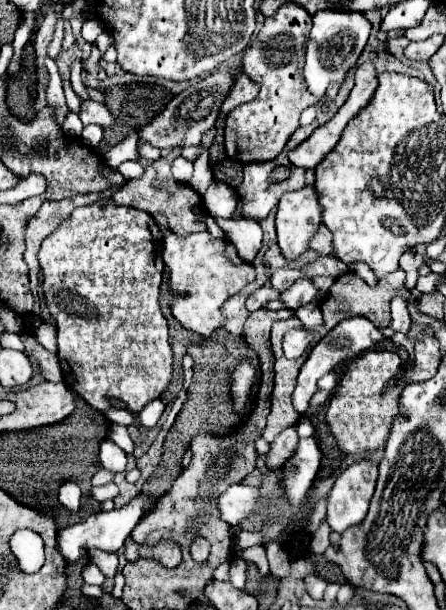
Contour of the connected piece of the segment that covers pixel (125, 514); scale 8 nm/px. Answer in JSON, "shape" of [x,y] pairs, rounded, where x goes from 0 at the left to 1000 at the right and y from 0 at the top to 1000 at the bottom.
{"shape":[[[307,811],[285,831],[276,834],[253,834],[244,841],[213,841],[204,844],[195,854],[186,857],[173,857],[173,861],[159,861],[159,864],[146,864],[137,870],[128,870],[128,903],[137,913],[146,913],[146,920],[173,920],[182,913],[182,907],[191,907],[195,900],[204,897],[217,897],[226,903],[240,903],[240,907],[258,907],[276,887],[294,877],[298,864],[312,857],[316,851],[316,834],[321,828],[334,825],[334,815],[325,811]]]}

